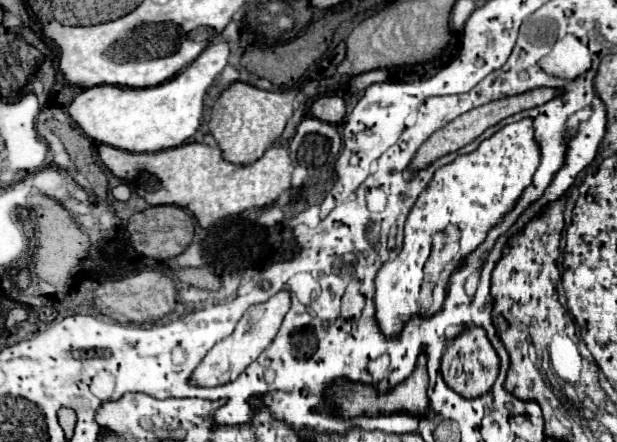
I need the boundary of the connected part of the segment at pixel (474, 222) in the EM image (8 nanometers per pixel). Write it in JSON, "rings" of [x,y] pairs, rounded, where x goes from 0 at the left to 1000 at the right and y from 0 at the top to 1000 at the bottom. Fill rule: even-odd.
{"rings":[[[843,269],[836,278],[827,278],[814,287],[807,301],[801,301],[794,314],[781,319],[778,333],[762,346],[742,355],[736,369],[713,378],[703,391],[700,414],[694,428],[677,446],[671,473],[661,486],[658,514],[655,514],[655,559],[645,572],[642,586],[622,595],[622,604],[609,622],[609,722],[616,731],[616,744],[626,758],[639,758],[652,749],[655,731],[674,713],[703,713],[720,681],[720,658],[729,618],[746,600],[746,590],[768,568],[788,536],[788,523],[804,509],[836,459],[846,428],[859,419],[862,396],[875,369],[875,346],[865,319],[865,292],[862,269]],[[723,509],[739,509],[749,527],[746,536],[746,572],[736,581],[716,622],[710,627],[703,654],[700,654],[700,681],[684,681],[684,631],[687,631],[687,600],[697,586],[697,572],[703,563],[703,532],[713,527]]]}

